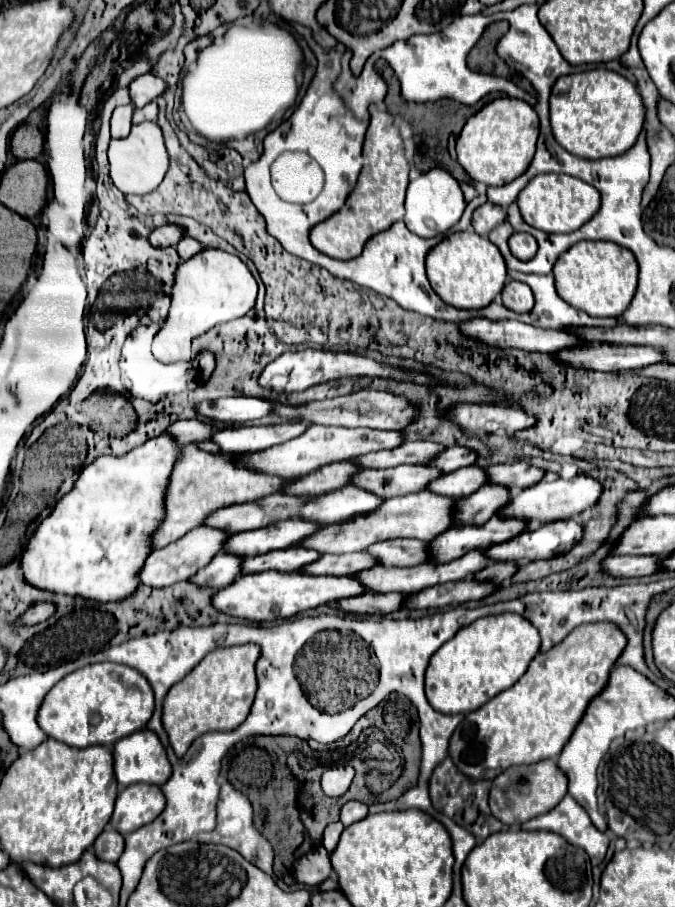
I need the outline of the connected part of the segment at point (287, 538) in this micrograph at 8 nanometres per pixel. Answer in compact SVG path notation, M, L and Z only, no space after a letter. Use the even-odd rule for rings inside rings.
M286 520L286 522L274 522L274 526L258 528L258 530L246 530L242 534L228 536L224 544L224 552L244 556L256 556L270 550L290 548L322 528L314 522L300 522L300 520Z

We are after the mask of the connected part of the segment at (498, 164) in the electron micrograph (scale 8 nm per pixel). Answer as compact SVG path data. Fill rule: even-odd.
M496 98L466 120L456 138L456 156L472 180L486 186L504 186L530 166L538 132L538 114L530 104L516 98Z

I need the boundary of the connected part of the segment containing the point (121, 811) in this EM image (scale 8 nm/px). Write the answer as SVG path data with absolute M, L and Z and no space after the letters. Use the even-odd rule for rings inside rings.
M134 784L118 792L110 824L122 836L150 824L166 806L166 800L158 786Z

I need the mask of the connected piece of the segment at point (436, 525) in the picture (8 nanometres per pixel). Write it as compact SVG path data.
M428 490L416 492L416 494L404 494L396 498L388 498L374 510L374 514L362 514L358 518L350 518L340 524L330 524L318 530L314 538L300 542L302 546L310 550L318 550L318 554L344 554L344 552L362 552L370 544L390 538L418 538L418 540L432 540L434 536L442 534L444 530L452 528L452 512L454 512L456 500L446 498Z

